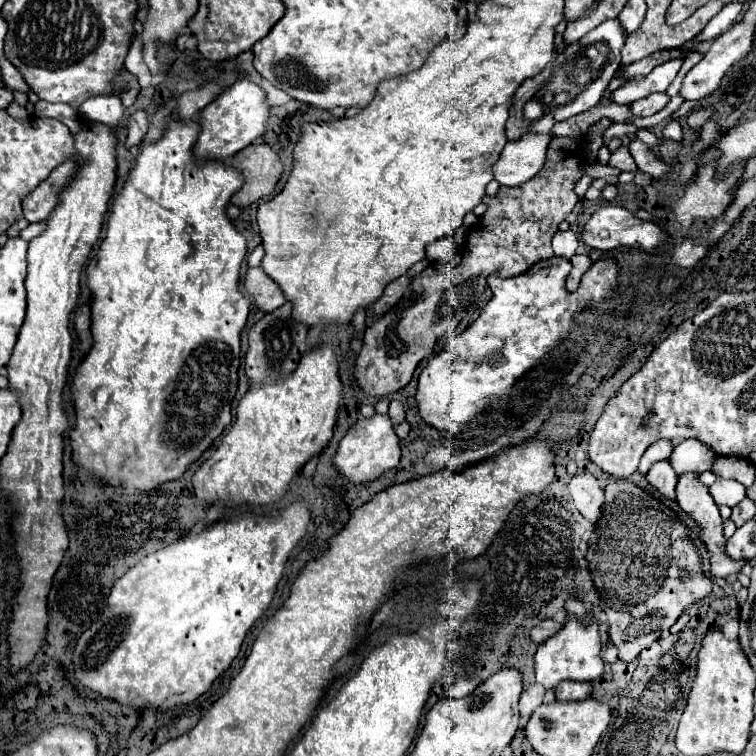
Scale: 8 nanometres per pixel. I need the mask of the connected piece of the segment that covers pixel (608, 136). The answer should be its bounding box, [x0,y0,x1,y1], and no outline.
[603,123,638,145]

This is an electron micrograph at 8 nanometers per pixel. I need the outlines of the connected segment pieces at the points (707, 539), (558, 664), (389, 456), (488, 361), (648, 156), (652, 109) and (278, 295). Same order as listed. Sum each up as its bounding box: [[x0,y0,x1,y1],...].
[[677,472,747,578],[535,616,603,688],[333,414,401,484],[417,258,617,436],[629,138,669,178],[629,92,669,116],[243,268,285,312]]

